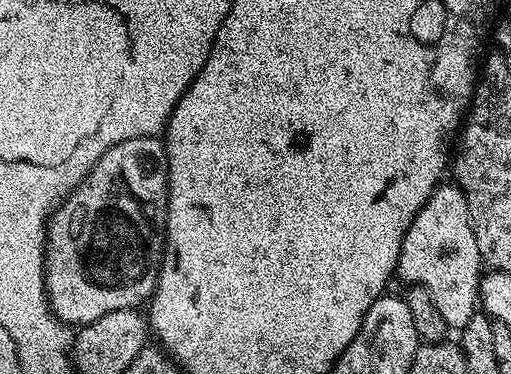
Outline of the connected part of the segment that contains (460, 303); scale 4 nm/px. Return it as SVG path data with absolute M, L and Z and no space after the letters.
M456 184L438 185L432 196L423 204L423 208L415 216L411 228L405 233L405 239L401 245L401 255L397 261L397 270L406 278L406 283L417 283L426 286L430 290L431 299L439 308L440 315L446 321L448 329L460 332L471 320L473 314L479 310L479 291L483 277L483 263L479 244L475 244L475 232L469 219L467 200L463 192Z

